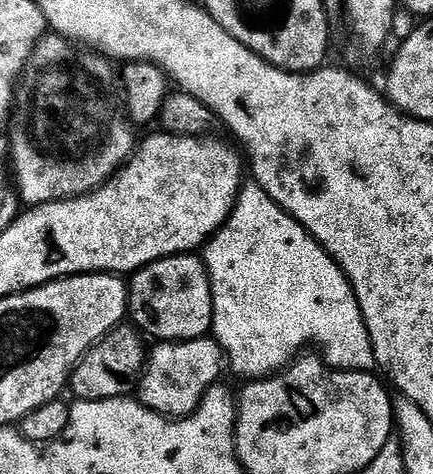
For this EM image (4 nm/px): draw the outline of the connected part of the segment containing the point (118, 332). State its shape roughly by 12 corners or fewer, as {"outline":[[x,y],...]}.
{"outline":[[115,327],[70,375],[78,401],[127,398],[148,355]]}

